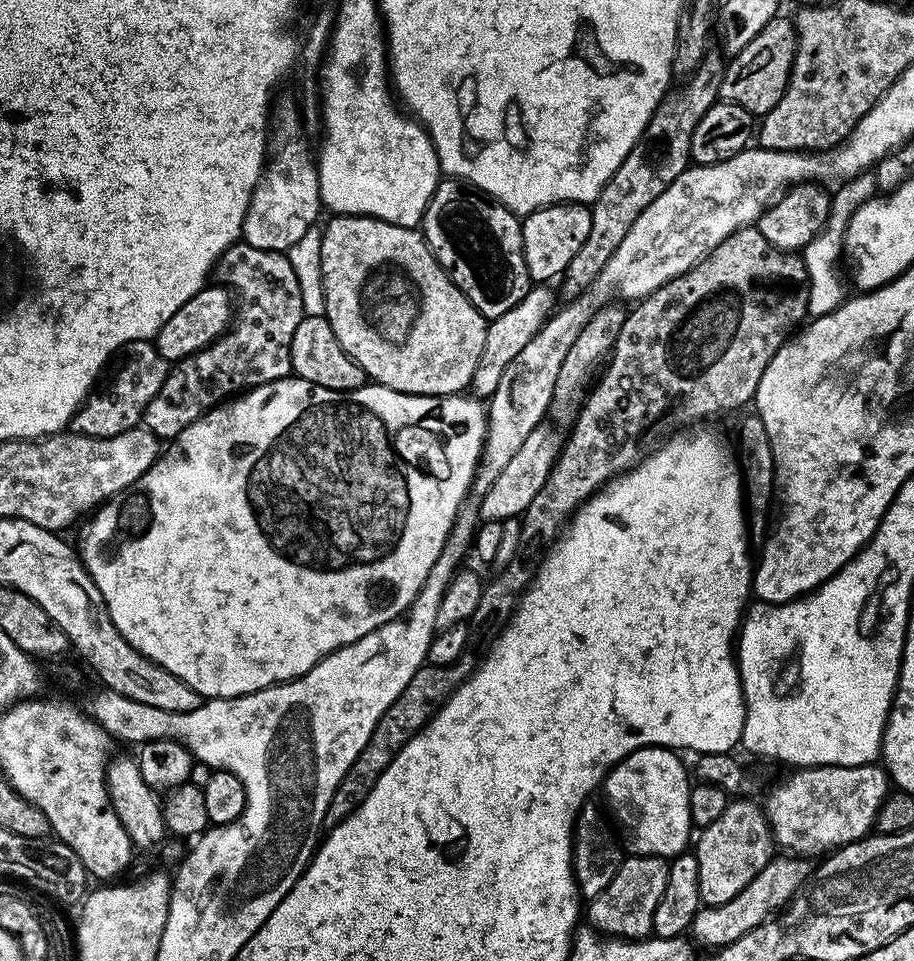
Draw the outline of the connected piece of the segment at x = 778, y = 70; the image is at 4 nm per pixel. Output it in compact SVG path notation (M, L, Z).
M777 14L770 23L762 26L762 31L758 33L758 38L754 38L754 42L750 42L750 46L746 46L746 50L742 50L738 55L731 57L727 61L724 75L720 77L719 99L726 104L742 106L747 112L752 113L753 117L763 118L767 112L774 110L774 106L778 106L778 102L788 85L795 57L796 25L789 17L787 20L784 14Z

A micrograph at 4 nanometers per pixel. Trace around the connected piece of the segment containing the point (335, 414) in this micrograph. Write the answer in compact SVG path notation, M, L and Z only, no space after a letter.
M295 375L285 376L283 380L272 380L268 384L260 384L257 388L247 389L243 394L221 402L208 411L202 418L190 422L182 434L178 434L175 440L171 441L161 451L160 457L134 482L131 488L113 496L111 500L104 501L91 513L88 525L84 528L84 537L78 543L78 551L81 560L84 562L84 569L90 574L94 586L102 594L102 598L108 607L110 618L114 626L118 626L118 634L134 646L146 658L150 658L162 670L170 670L174 678L182 678L186 686L190 686L202 698L215 698L217 700L228 700L232 696L245 696L251 692L257 692L263 688L269 688L271 684L282 684L286 680L296 680L300 676L305 676L319 660L331 652L338 651L342 646L354 643L358 638L370 634L378 626L386 622L403 617L408 608L414 602L414 598L422 590L426 578L430 574L430 566L438 562L438 554L446 542L446 538L452 529L452 523L456 520L456 515L460 512L460 507L471 489L472 479L476 476L476 465L480 462L480 452L484 449L484 435L488 432L488 417L486 408L479 399L473 398L468 394L457 394L454 396L411 396L398 390L390 390L386 386L375 382L365 382L360 388L355 388L349 392L339 392L330 390L326 386L318 386L309 380L302 380Z

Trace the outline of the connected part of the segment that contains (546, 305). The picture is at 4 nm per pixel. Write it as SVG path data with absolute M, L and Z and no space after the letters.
M548 286L529 287L528 293L522 298L522 302L518 302L518 306L510 306L506 314L495 317L489 323L486 342L482 346L482 358L478 358L478 366L470 385L471 391L477 397L491 398L494 390L498 390L498 382L502 382L502 374L506 374L506 366L514 362L514 357L525 348L526 342L530 342L530 338L534 338L534 334L538 334L538 330L548 321L558 304L557 293L553 289L552 293L550 289Z

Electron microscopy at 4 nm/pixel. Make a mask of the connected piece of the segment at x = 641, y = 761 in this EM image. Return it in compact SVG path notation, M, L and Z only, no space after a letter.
M640 748L620 760L604 779L602 793L615 818L628 830L631 838L624 844L629 855L672 860L683 855L691 845L694 834L689 804L692 780L677 756L673 749Z

